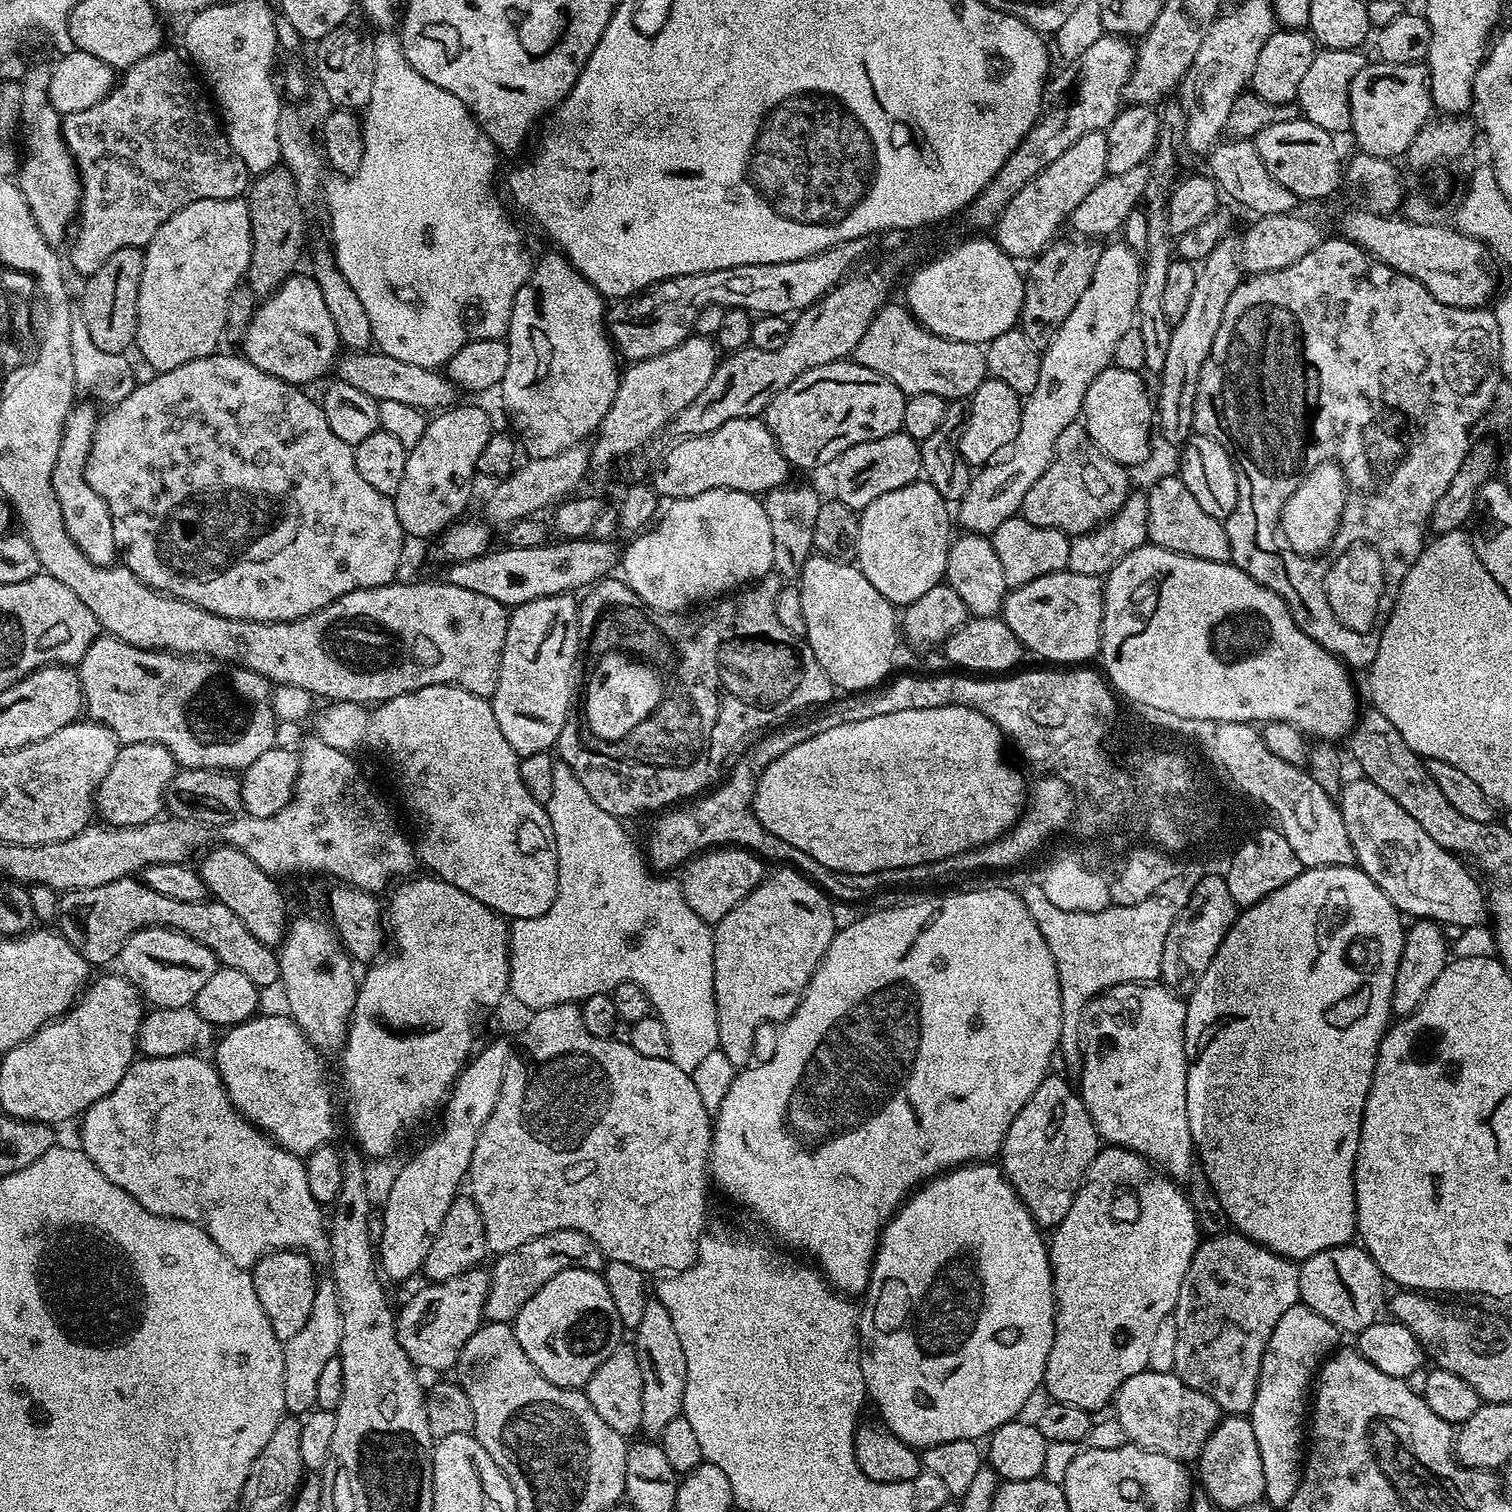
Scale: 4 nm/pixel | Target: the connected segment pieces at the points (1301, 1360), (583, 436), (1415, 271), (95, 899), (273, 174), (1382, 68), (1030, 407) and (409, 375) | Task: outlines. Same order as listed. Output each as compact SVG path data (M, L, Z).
M1298 1302L1286 1310L1282 1318L1278 1318L1278 1326L1274 1326L1274 1334L1270 1334L1266 1354L1262 1354L1258 1390L1250 1419L1254 1426L1254 1438L1258 1442L1258 1454L1262 1454L1263 1499L1273 1509L1287 1509L1290 1498L1294 1498L1294 1490L1298 1490L1300 1485L1306 1459L1306 1432L1300 1427L1306 1424L1310 1389L1320 1365L1332 1355L1341 1343L1340 1339L1340 1329L1326 1322L1322 1314L1314 1314L1314 1310Z
M551 251L541 258L540 264L538 260L538 263L532 269L532 273L528 275L527 282L522 286L522 290L518 290L518 294L514 298L506 337L510 350L510 362L506 366L506 378L502 378L498 389L500 400L504 403L504 412L508 415L509 422L512 423L513 429L511 428L511 431L518 437L523 451L525 448L528 451L527 455L531 458L550 458L554 454L562 454L562 450L566 450L570 446L585 443L600 427L602 418L606 418L606 410L610 410L610 406L614 402L614 394L618 394L618 386L622 379L621 365L616 365L618 353L612 341L608 339L606 331L605 297L601 296L598 289L565 256L559 251Z
M1360 206L1357 212L1348 212L1341 218L1339 235L1369 252L1375 260L1422 282L1422 286L1446 306L1483 308L1491 303L1498 290L1498 274L1488 245L1459 232L1454 226L1446 228L1437 222L1419 224L1407 218L1396 218Z
M138 878L106 882L106 886L74 888L60 896L58 931L90 966L108 964L111 960L113 963L125 942L143 928L172 928L202 942L223 967L242 970L258 989L267 990L271 984L280 983L277 949L258 942L258 938L242 926L242 918L238 918L230 906L211 898L202 902L178 902L178 898L166 898L166 894L150 890L150 886Z
M277 166L255 177L246 194L250 210L252 256L246 283L258 298L272 295L287 280L304 248L306 218L300 200L300 187L286 166Z
M1365 63L1364 68L1358 70L1358 74L1354 74L1354 82L1350 82L1350 118L1352 119L1350 136L1356 139L1358 146L1356 148L1361 153L1392 160L1407 153L1410 142L1414 142L1418 130L1422 130L1422 126L1428 123L1433 115L1432 90L1428 86L1428 69L1424 64L1375 63Z
M1117 242L1117 244L1110 245L1109 248L1101 247L1100 257L1094 266L1094 278L1090 278L1090 286L1086 286L1082 298L1078 298L1078 303L1074 305L1074 310L1070 310L1070 314L1066 314L1066 322L1062 322L1062 326L1058 326L1054 338L1042 350L1038 386L1034 386L1034 390L1023 401L1020 410L1020 429L1016 440L1010 445L1010 451L1003 458L983 465L977 471L980 473L977 476L975 473L969 479L966 494L958 502L960 524L964 527L961 529L965 533L976 532L980 536L988 536L994 530L998 530L998 526L1002 526L1002 522L1006 522L1006 518L1017 515L1023 509L1026 490L1030 490L1030 486L1034 486L1034 482L1038 482L1038 478L1042 478L1042 474L1056 457L1058 434L1062 434L1062 430L1066 430L1066 426L1077 423L1081 419L1086 390L1090 390L1090 382L1094 382L1094 378L1098 378L1098 374L1102 374L1102 370L1113 367L1115 344L1121 340L1122 334L1126 334L1126 330L1134 327L1141 271L1141 257L1127 244Z
M348 350L339 357L334 368L335 375L350 386L370 394L377 402L403 402L421 410L443 410L457 403L457 385L448 379L443 371L434 368L414 366L414 362L402 362L399 358L390 358L379 350Z

